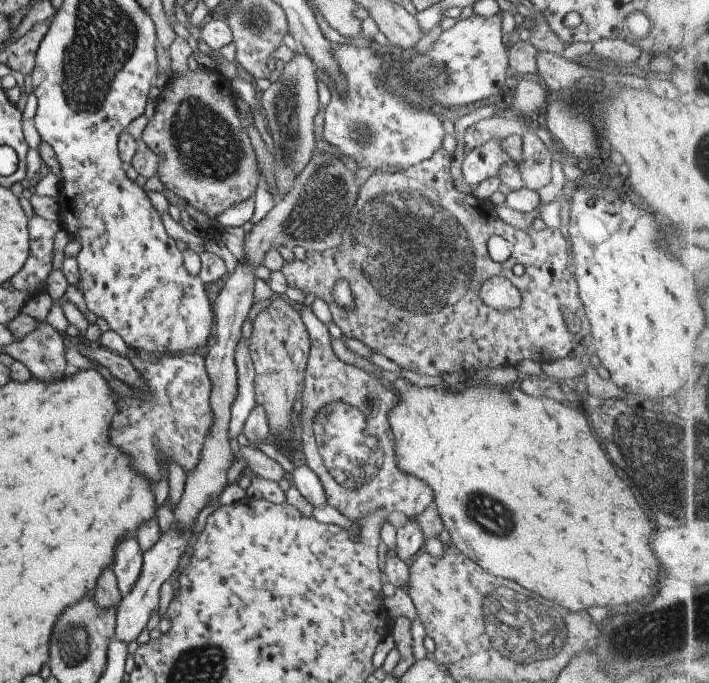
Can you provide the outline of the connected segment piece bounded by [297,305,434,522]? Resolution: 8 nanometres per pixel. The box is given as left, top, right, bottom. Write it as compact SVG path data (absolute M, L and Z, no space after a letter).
M310 305L304 306L301 313L311 340L311 349L305 368L303 394L300 398L303 408L297 419L302 421L302 452L306 456L306 465L322 481L328 504L352 522L379 509L387 514L394 511L404 512L408 517L420 515L433 503L434 497L432 489L424 481L404 474L397 467L395 442L387 417L389 410L397 403L397 394L383 380L338 358L331 343L332 337L328 327L314 315Z

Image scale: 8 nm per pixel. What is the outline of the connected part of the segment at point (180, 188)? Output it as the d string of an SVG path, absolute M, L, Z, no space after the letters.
M199 66L195 70L174 75L162 88L155 114L143 130L141 139L159 158L157 176L162 184L186 200L196 210L217 221L227 208L252 198L262 175L247 128L239 117L231 81L216 68Z

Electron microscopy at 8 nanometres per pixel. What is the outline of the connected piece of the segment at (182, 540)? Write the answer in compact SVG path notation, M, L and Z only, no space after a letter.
M172 523L166 534L162 537L160 536L158 542L150 550L143 552L141 575L138 577L130 594L123 596L117 608L114 639L122 641L127 645L130 642L134 642L140 636L140 632L146 627L146 623L150 620L152 612L154 610L158 611L158 606L160 606L160 586L178 568L178 562L180 562L180 557L185 552L189 539L193 535L193 529L194 525L190 529L178 529Z

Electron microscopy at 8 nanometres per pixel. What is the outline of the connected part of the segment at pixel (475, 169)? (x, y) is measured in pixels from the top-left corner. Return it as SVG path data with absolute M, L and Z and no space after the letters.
M500 139L489 140L466 153L462 164L463 177L475 188L486 179L498 175L500 167L508 159L510 157L502 150Z

